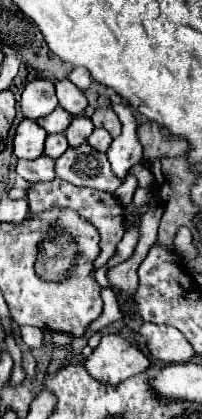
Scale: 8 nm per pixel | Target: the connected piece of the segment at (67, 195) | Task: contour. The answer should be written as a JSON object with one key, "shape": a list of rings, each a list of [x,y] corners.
{"shape":[[[56,177],[50,182],[38,182],[28,185],[26,199],[28,199],[28,207],[30,207],[30,213],[28,213],[30,217],[42,215],[44,211],[50,211],[52,207],[62,207],[62,209],[72,209],[72,211],[80,213],[82,219],[86,219],[88,223],[98,227],[98,233],[100,233],[100,255],[94,261],[94,269],[100,269],[100,267],[104,267],[108,263],[108,259],[114,255],[116,243],[122,239],[122,235],[126,231],[122,205],[110,193],[104,193],[104,191],[98,191],[98,189],[76,187],[76,185],[66,183],[64,179]]]}

